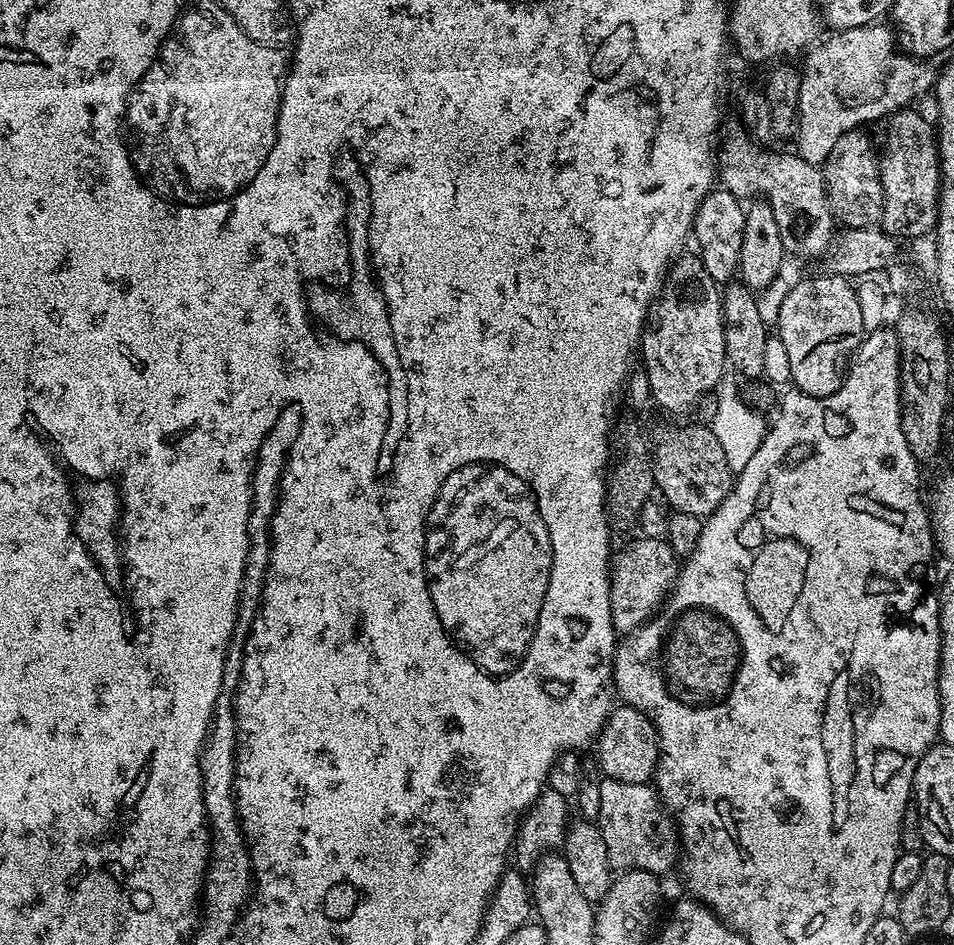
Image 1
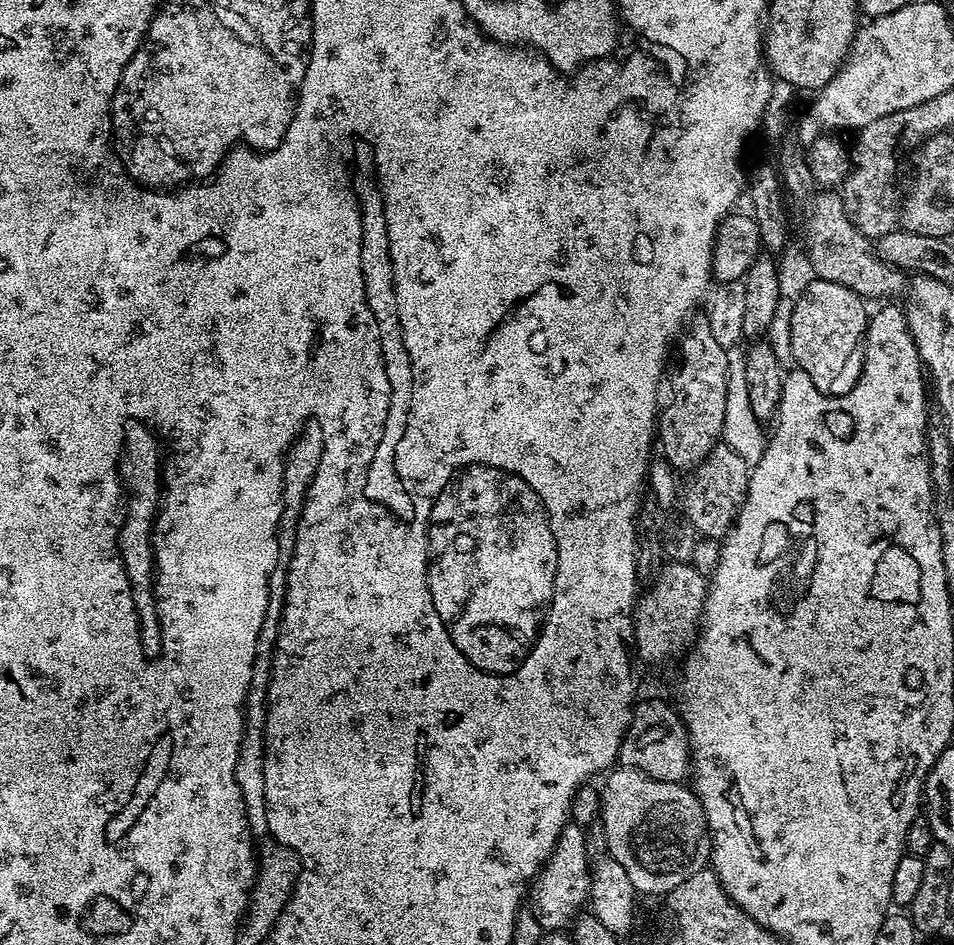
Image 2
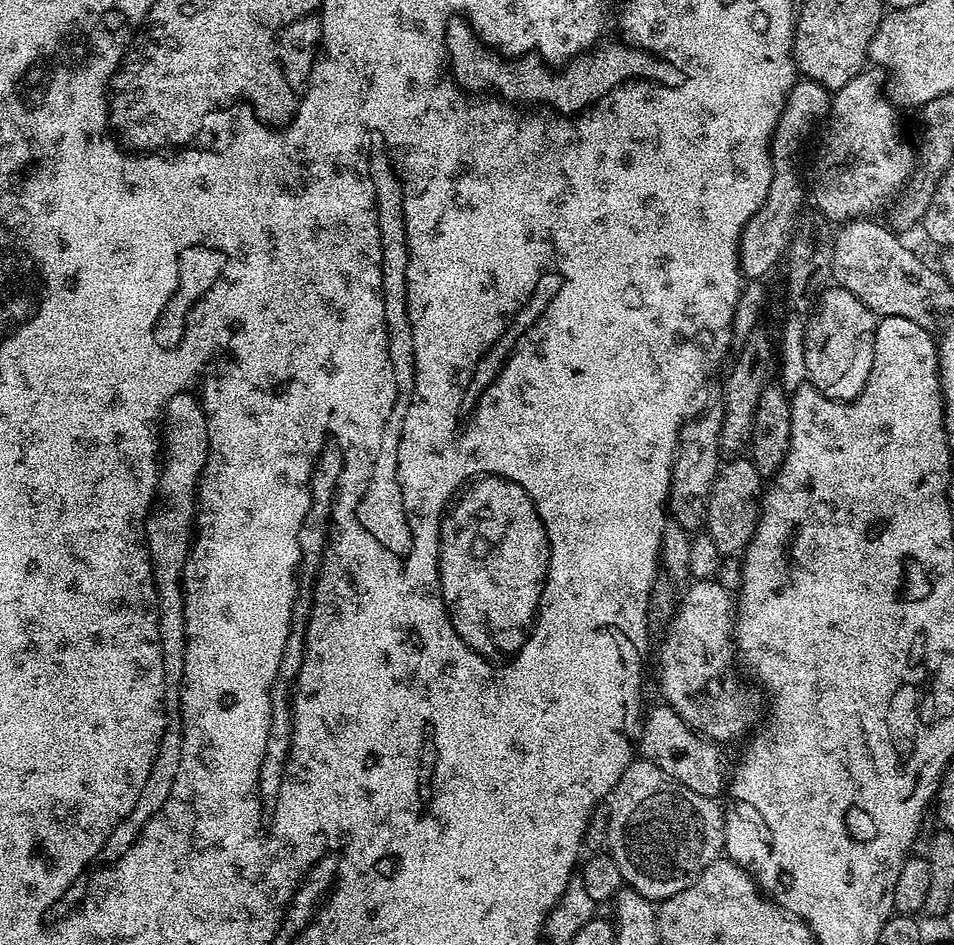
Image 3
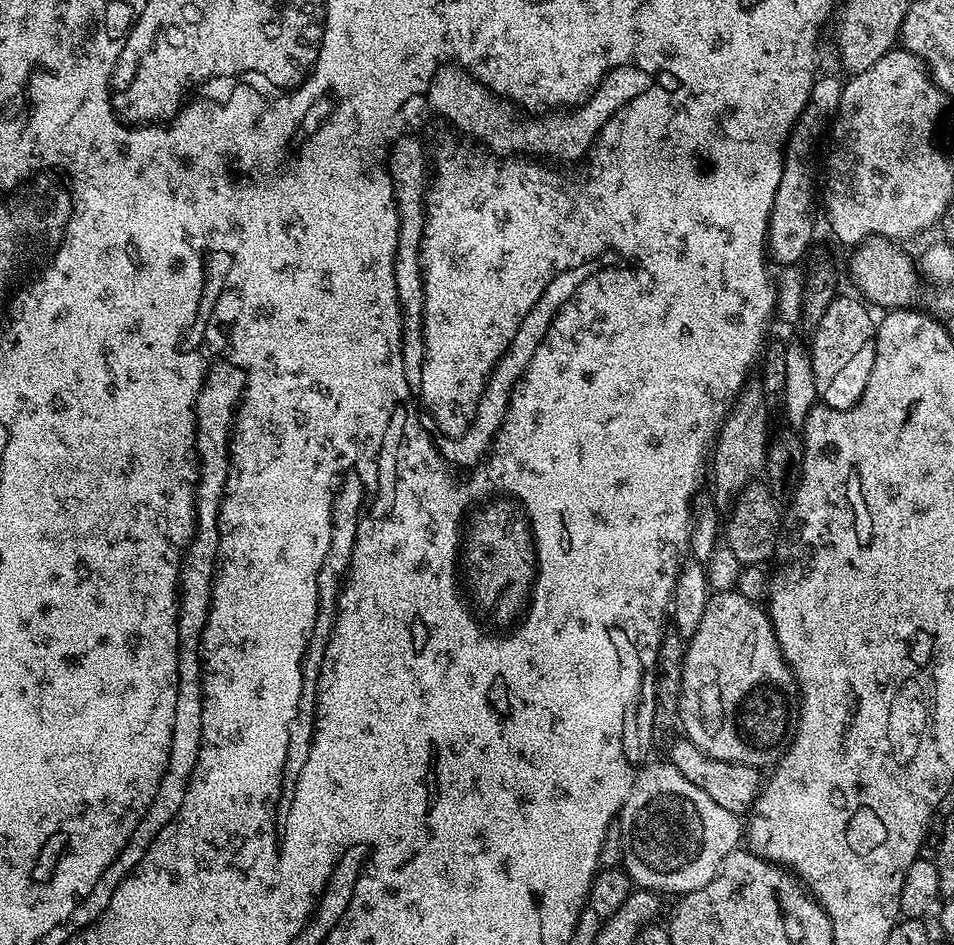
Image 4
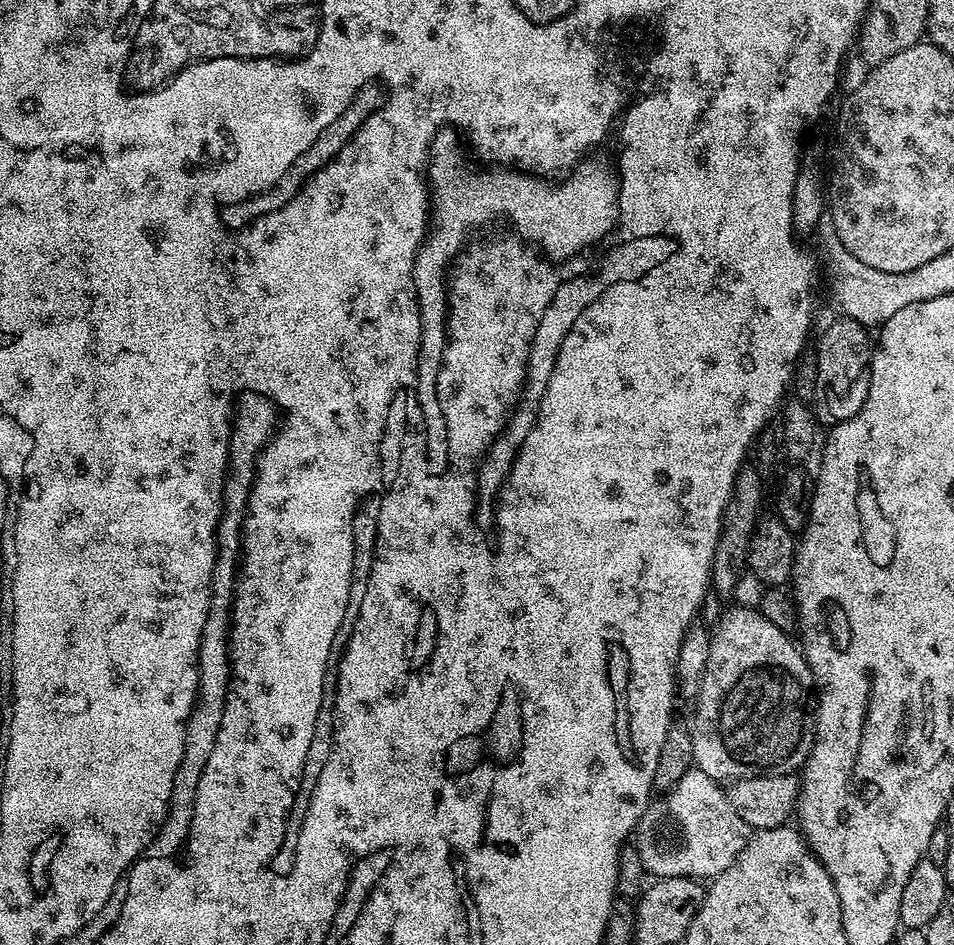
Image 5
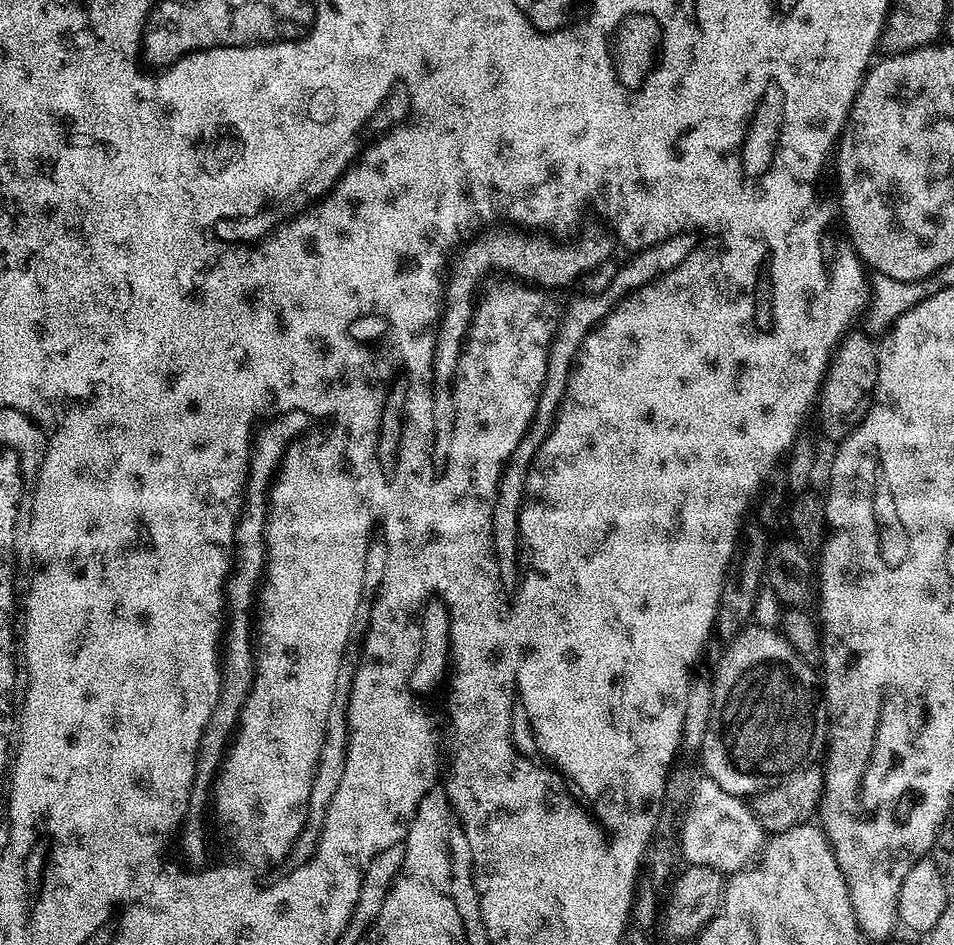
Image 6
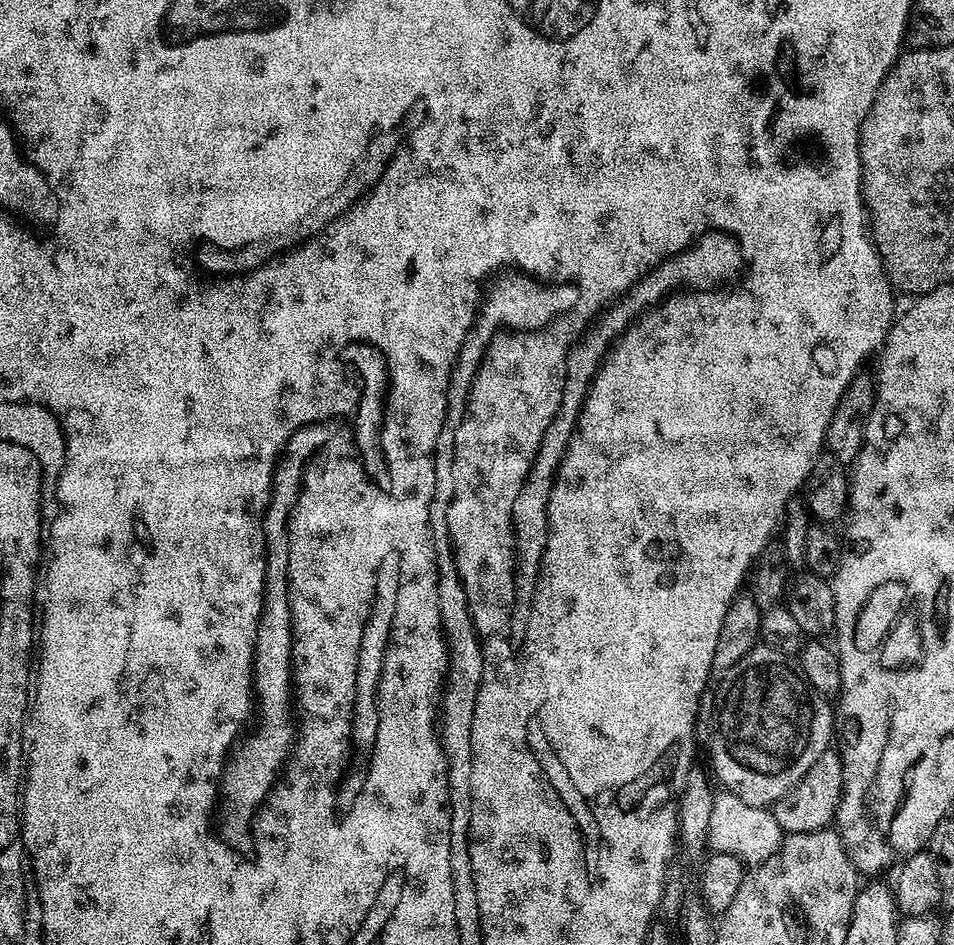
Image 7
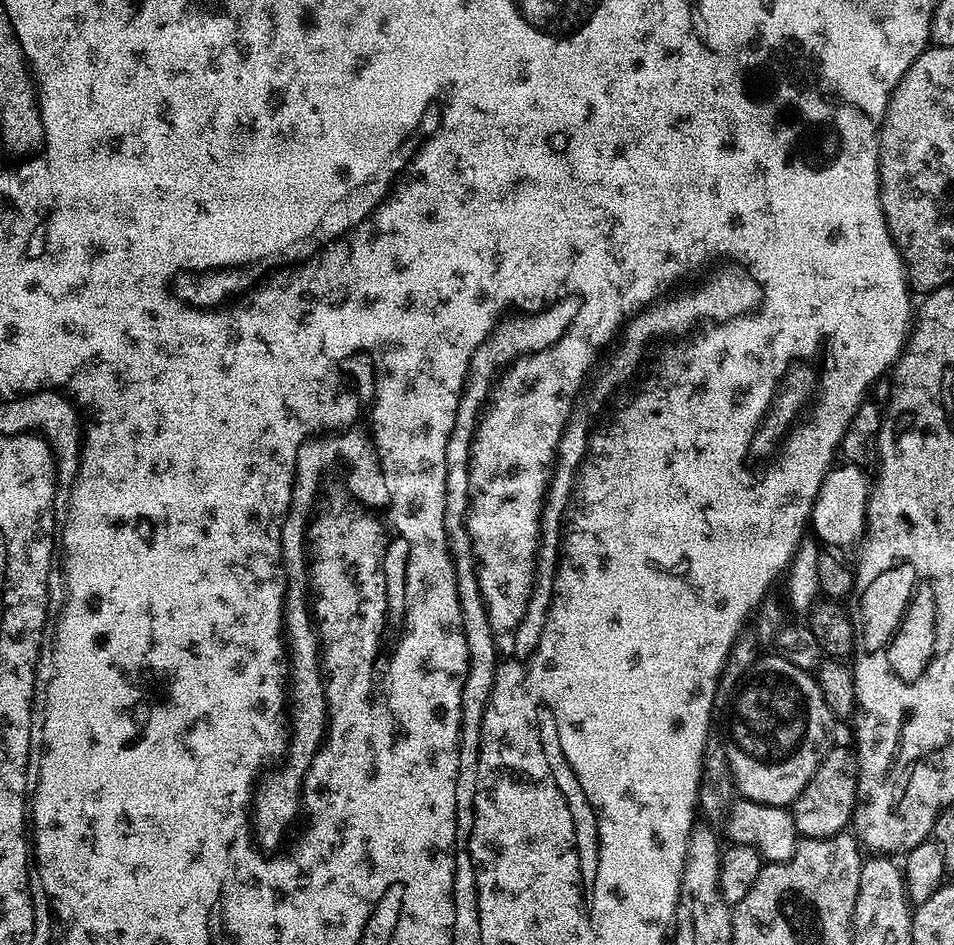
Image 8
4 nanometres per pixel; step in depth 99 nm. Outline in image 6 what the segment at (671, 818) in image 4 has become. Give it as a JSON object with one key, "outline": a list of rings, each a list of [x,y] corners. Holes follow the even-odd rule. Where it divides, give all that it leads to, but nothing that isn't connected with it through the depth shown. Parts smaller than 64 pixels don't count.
{"outline":[[[701,780],[700,785],[695,785],[686,808],[680,836],[683,859],[688,864],[710,866],[725,874],[742,872],[759,857],[766,843],[764,827],[741,797],[722,790],[718,782]]]}

